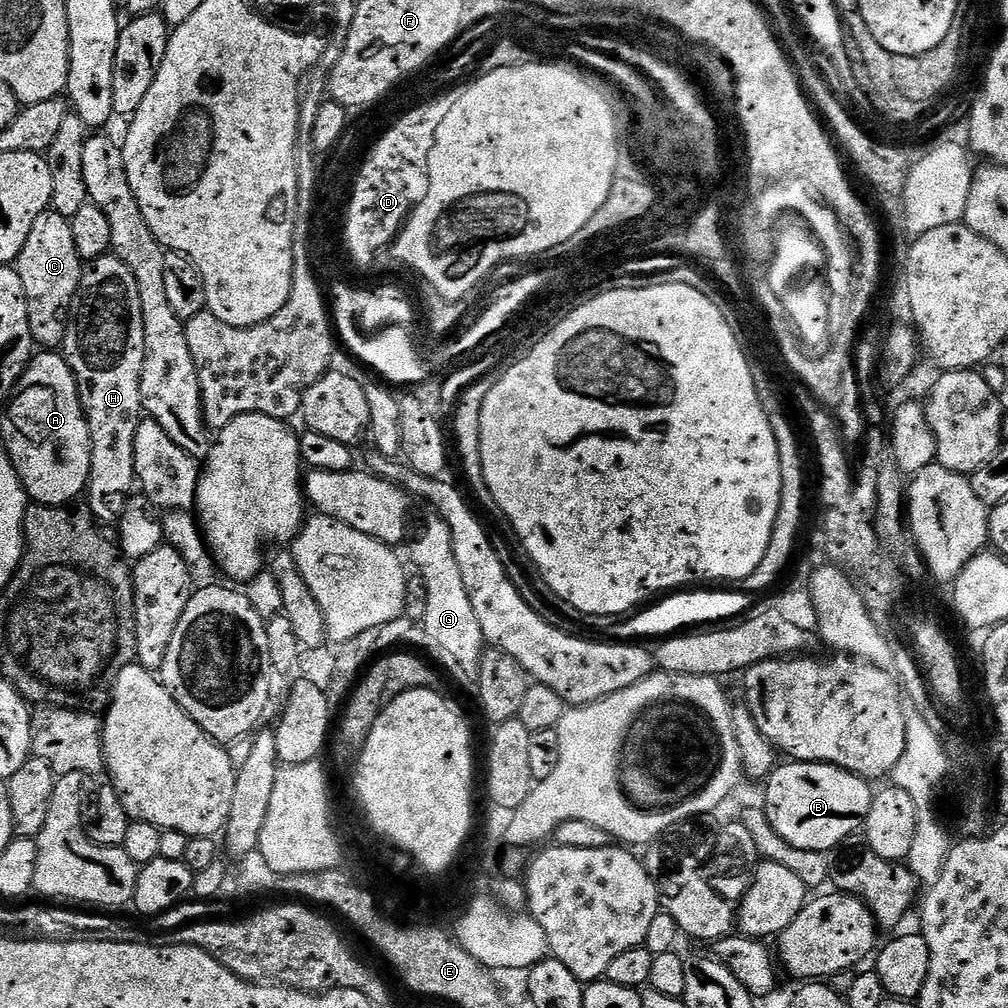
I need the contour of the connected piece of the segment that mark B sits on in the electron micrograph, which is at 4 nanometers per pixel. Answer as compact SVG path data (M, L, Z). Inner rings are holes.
M790 762L787 768L775 767L766 780L766 811L776 833L798 850L831 853L847 836L861 831L874 795L869 781L843 772L832 764Z

